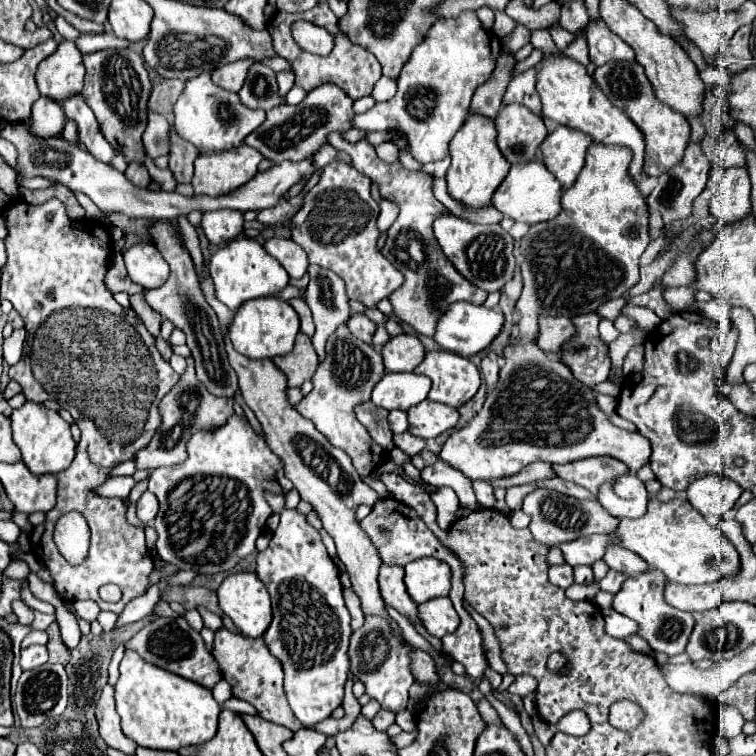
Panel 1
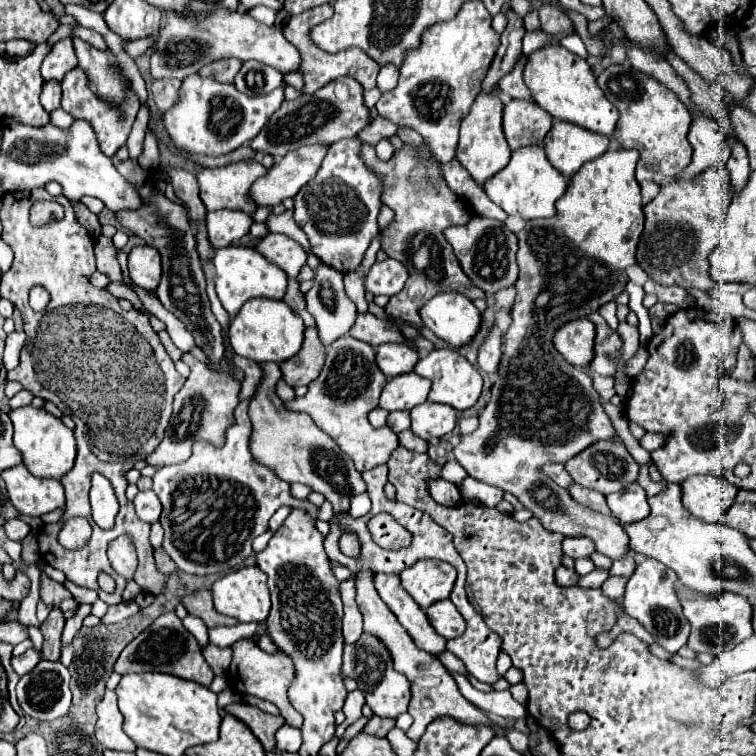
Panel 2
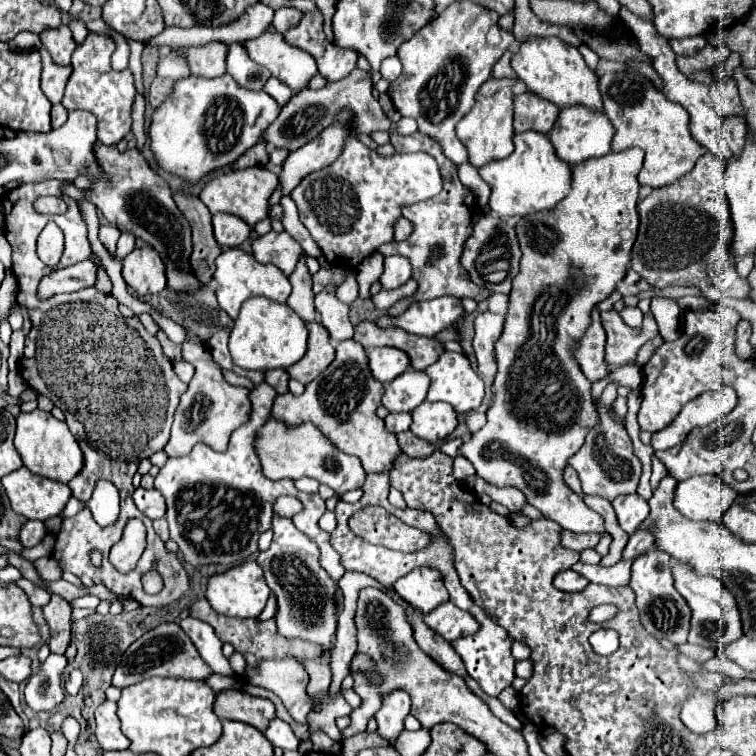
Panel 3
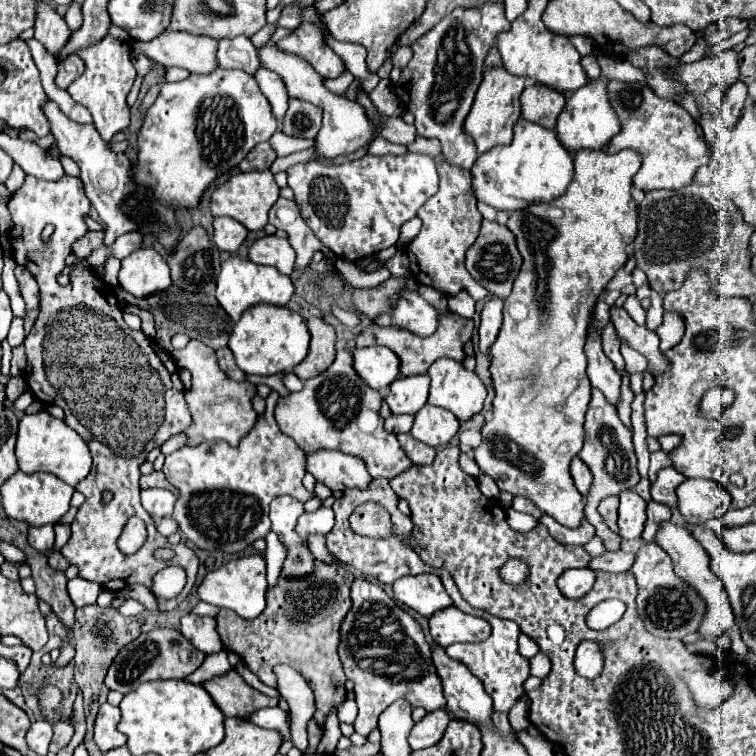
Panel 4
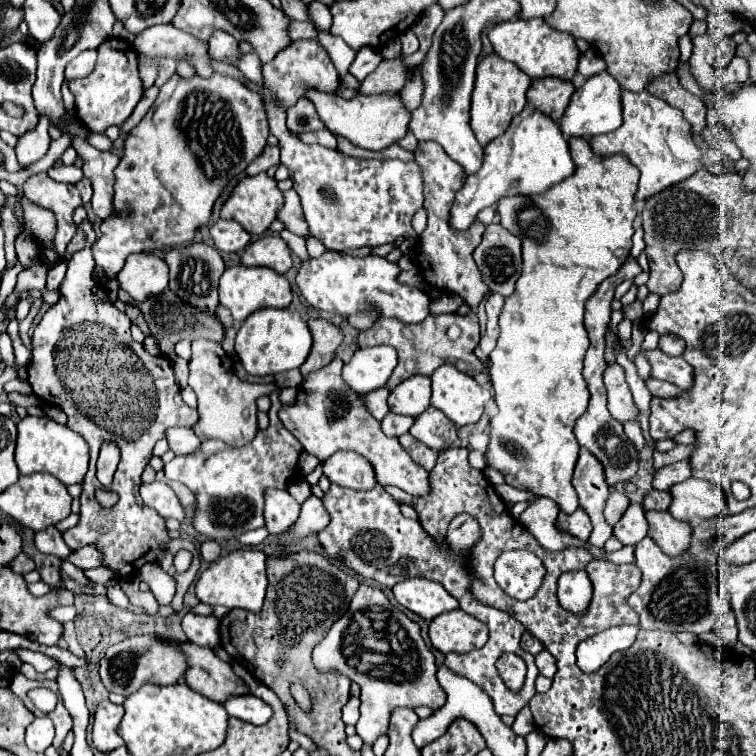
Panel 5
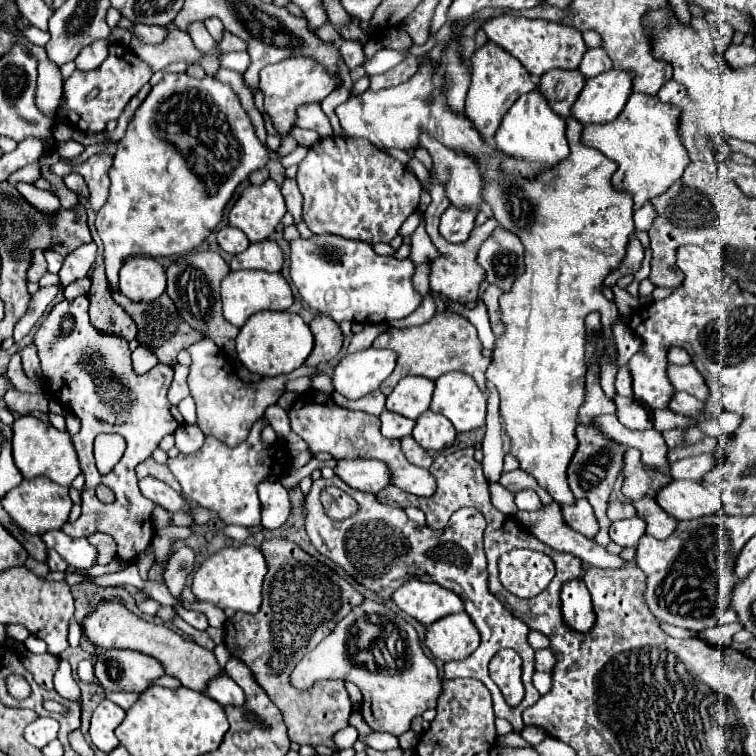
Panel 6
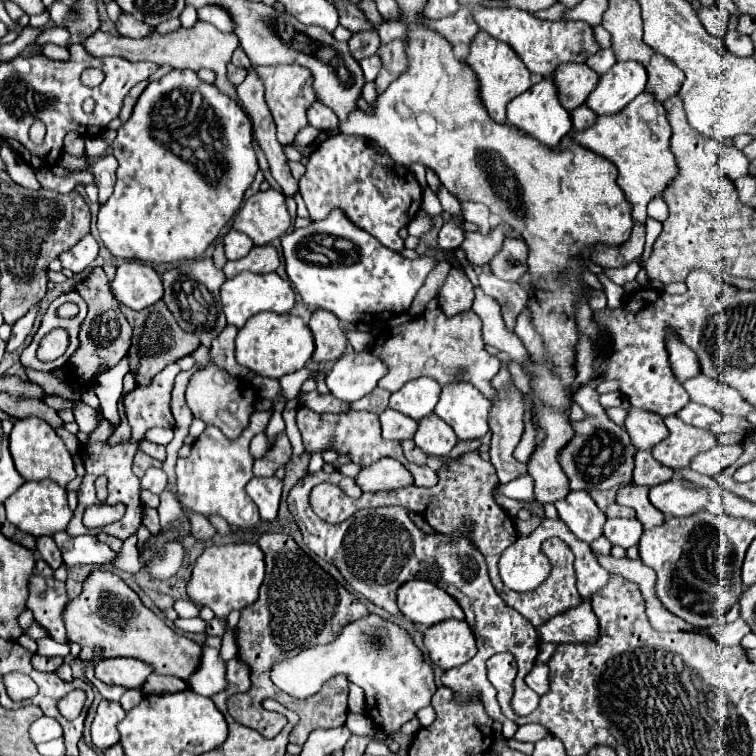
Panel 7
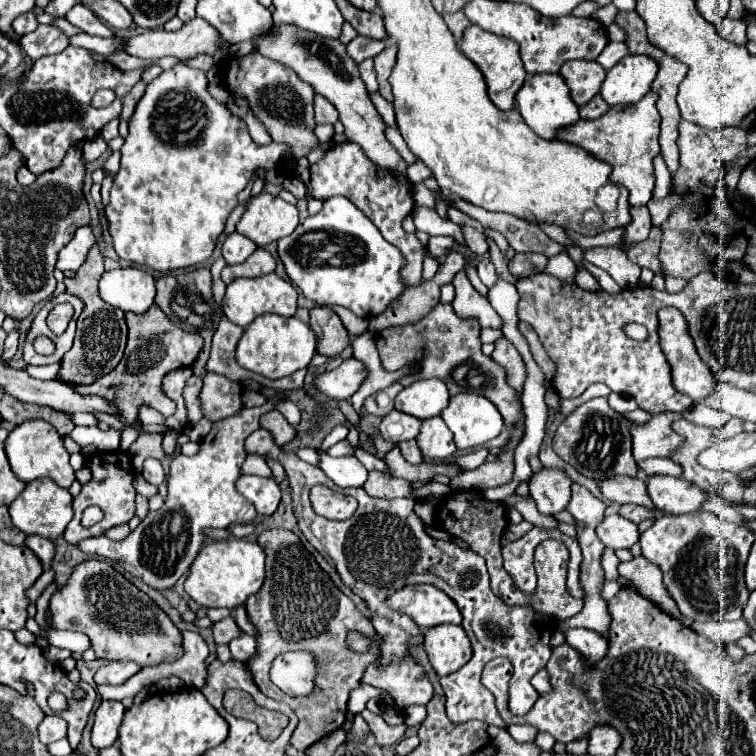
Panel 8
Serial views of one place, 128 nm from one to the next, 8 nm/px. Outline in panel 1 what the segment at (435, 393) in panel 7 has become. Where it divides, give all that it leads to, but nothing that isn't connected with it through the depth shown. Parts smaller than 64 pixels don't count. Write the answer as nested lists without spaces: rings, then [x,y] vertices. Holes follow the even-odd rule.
[[[414,372],[386,374],[372,392],[372,402],[386,410],[408,410],[428,398],[430,380]]]

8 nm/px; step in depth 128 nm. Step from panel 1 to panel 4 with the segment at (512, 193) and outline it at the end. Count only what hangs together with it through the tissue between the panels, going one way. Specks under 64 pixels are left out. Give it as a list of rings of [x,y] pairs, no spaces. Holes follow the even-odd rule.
[[[520,118],[514,124],[512,144],[492,148],[478,156],[470,172],[472,192],[478,202],[486,202],[496,210],[520,210],[532,202],[550,202],[564,194],[566,186],[572,182],[574,164],[572,154],[558,144],[554,130]]]

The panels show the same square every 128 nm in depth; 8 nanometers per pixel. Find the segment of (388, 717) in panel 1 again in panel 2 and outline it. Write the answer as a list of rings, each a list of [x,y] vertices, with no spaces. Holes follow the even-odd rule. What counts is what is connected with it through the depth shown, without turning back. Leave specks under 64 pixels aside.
[[[374,716],[366,724],[363,731],[372,736],[386,736],[388,730],[392,730],[392,728],[394,728],[394,720],[384,720],[384,718]]]

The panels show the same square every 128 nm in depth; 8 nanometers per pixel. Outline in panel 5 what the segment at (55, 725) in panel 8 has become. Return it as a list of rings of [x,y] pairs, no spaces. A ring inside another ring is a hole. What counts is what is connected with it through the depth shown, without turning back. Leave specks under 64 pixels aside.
[[[48,716],[36,718],[28,728],[26,728],[26,744],[34,752],[44,752],[54,740],[54,724]]]

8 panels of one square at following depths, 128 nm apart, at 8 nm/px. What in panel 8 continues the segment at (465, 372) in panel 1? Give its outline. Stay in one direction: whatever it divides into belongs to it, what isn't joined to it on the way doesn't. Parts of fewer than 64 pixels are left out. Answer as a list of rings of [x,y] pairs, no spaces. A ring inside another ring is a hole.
[[[468,392],[450,398],[442,420],[452,430],[458,450],[478,448],[496,438],[504,428],[498,408],[484,396]]]

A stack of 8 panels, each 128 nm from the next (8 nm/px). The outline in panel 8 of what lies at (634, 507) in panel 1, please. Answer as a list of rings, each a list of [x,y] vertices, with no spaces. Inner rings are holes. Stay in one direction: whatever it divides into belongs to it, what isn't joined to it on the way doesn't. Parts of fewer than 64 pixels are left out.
[[[620,514],[606,516],[598,528],[596,528],[598,538],[606,548],[618,550],[618,548],[632,548],[632,544],[638,542],[638,526]]]

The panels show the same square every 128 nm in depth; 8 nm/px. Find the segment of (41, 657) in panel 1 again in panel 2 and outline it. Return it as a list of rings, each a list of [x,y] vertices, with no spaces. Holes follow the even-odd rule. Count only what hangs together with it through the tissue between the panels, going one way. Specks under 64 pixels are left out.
[[[30,648],[30,650],[26,650],[22,656],[16,656],[16,658],[12,658],[12,668],[14,668],[14,672],[18,674],[18,676],[24,676],[24,674],[28,674],[30,670],[34,670],[34,666],[40,662],[40,654],[34,650],[34,648]]]

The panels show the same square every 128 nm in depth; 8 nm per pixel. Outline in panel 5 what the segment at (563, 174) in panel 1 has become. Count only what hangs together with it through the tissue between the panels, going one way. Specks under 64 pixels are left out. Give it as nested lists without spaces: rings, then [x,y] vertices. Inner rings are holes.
[[[600,72],[600,74],[594,74],[592,78],[588,78],[584,82],[584,86],[580,86],[570,98],[570,104],[568,104],[568,108],[560,120],[562,132],[568,138],[572,138],[572,136],[592,138],[598,134],[614,132],[622,124],[620,92],[622,92],[622,88],[618,84],[618,80],[614,80],[614,76],[610,76],[610,72]]]

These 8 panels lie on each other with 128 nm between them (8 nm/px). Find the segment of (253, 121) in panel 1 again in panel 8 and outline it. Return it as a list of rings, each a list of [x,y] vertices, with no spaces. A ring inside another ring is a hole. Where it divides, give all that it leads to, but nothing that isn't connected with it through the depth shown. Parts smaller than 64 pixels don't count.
[[[178,62],[176,68],[162,72],[146,86],[146,94],[130,118],[130,134],[120,148],[120,170],[106,206],[110,222],[108,232],[112,236],[114,250],[126,262],[146,266],[156,272],[170,272],[206,262],[214,252],[218,236],[226,228],[230,212],[238,206],[238,192],[246,188],[258,168],[264,168],[266,164],[274,168],[284,154],[282,144],[254,144],[246,132],[246,124],[242,124],[242,120],[236,118],[224,104],[216,102],[208,94],[206,86],[206,72]]]

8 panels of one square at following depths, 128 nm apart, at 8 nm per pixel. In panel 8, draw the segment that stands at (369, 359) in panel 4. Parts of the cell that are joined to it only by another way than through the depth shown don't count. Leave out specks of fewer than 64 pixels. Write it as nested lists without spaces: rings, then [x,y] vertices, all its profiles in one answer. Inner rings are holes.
[[[350,358],[350,360],[344,360],[338,368],[326,370],[320,376],[316,376],[314,388],[326,398],[348,400],[358,390],[364,378],[366,378],[366,368],[362,366],[362,362],[358,362],[356,358]]]

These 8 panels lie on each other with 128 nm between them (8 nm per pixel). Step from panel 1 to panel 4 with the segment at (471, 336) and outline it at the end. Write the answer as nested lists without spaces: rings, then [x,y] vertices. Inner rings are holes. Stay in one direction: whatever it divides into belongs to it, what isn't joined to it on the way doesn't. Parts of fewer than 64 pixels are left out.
[[[402,290],[398,304],[374,323],[379,326],[400,326],[418,336],[430,336],[438,326],[438,312],[416,292]]]

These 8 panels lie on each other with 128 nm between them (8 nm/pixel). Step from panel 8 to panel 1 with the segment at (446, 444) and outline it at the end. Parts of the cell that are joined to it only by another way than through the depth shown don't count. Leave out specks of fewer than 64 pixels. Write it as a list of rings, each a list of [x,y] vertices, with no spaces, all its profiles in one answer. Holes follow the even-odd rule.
[[[424,400],[418,406],[412,406],[408,410],[408,422],[410,422],[408,432],[420,438],[426,438],[426,440],[436,438],[442,432],[454,428],[458,418],[460,414],[456,408],[450,408],[440,402]]]

